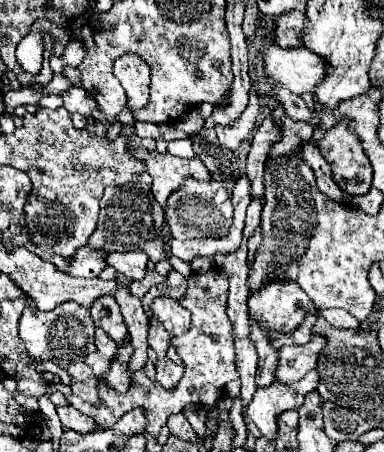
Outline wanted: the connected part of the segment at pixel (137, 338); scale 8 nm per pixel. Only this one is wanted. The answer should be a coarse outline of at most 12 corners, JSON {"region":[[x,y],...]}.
{"region":[[118,287],[116,301],[128,325],[134,355],[128,371],[142,371],[148,355],[148,319],[140,299]]}

